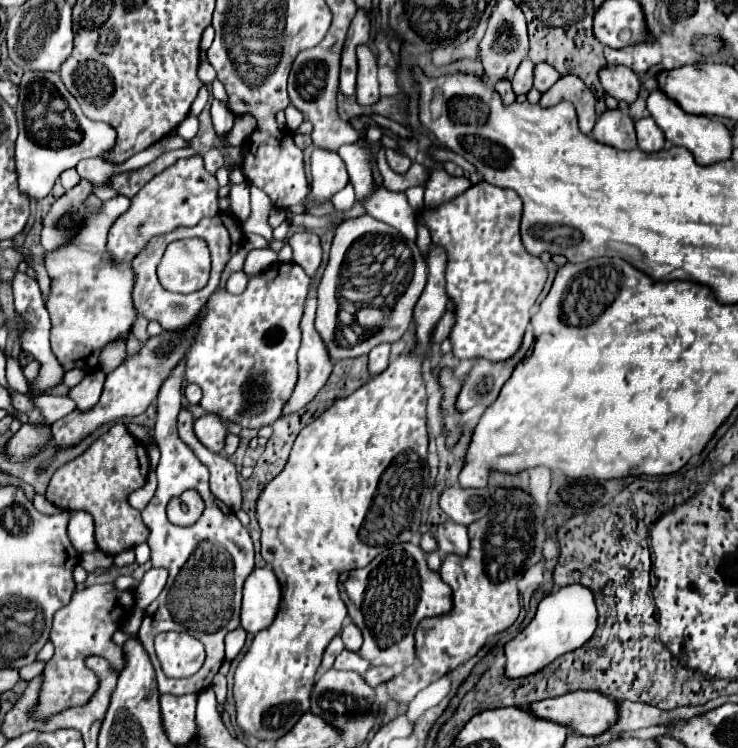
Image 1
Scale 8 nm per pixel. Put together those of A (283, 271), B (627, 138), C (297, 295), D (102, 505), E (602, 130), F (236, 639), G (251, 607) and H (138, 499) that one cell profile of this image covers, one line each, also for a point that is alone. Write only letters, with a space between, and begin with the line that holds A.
A C
B E
D
F
G
H

